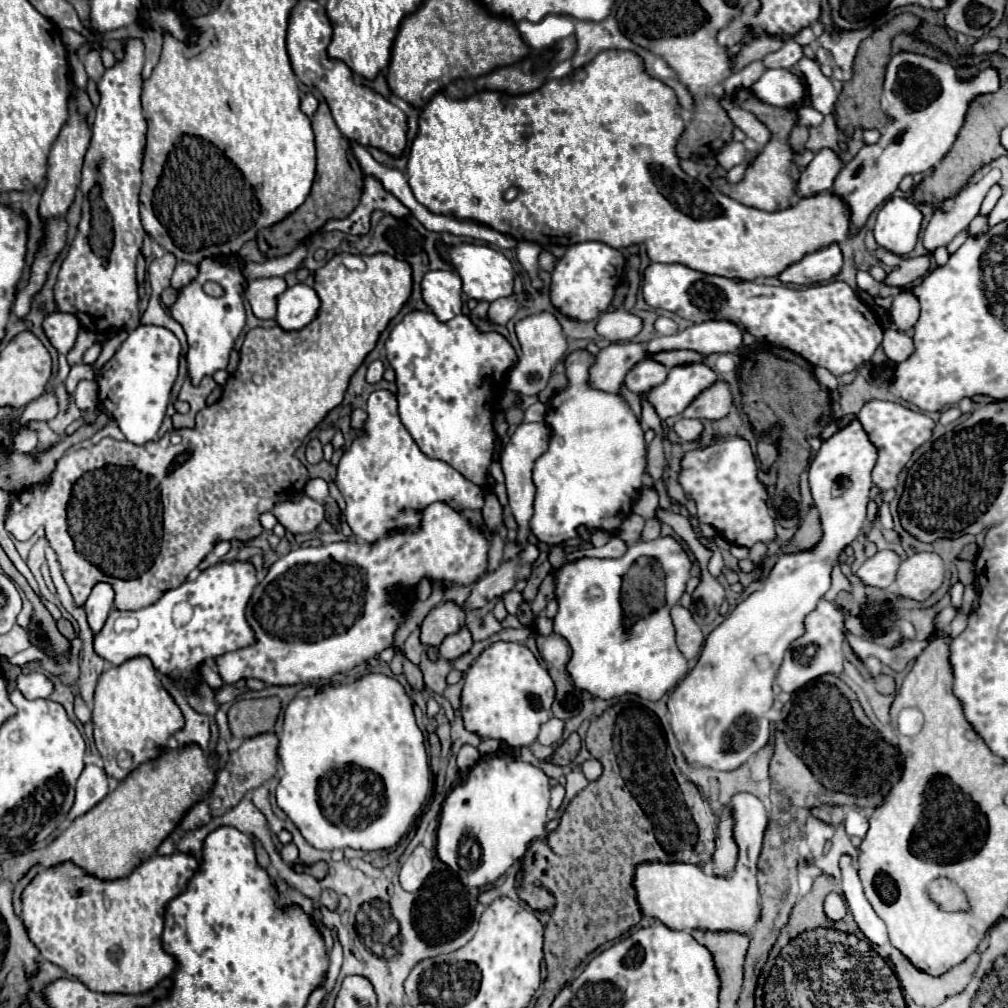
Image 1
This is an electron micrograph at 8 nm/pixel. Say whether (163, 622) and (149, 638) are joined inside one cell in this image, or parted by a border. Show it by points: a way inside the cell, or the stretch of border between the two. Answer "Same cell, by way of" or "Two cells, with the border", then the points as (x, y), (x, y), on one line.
Same cell, by way of (156, 630)

